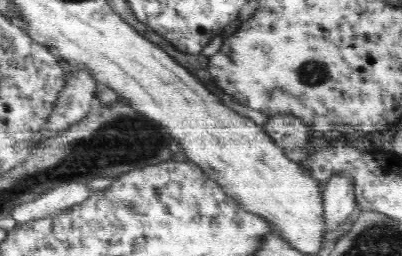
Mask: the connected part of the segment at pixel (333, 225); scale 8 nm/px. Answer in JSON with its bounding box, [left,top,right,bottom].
[323,175,356,232]

